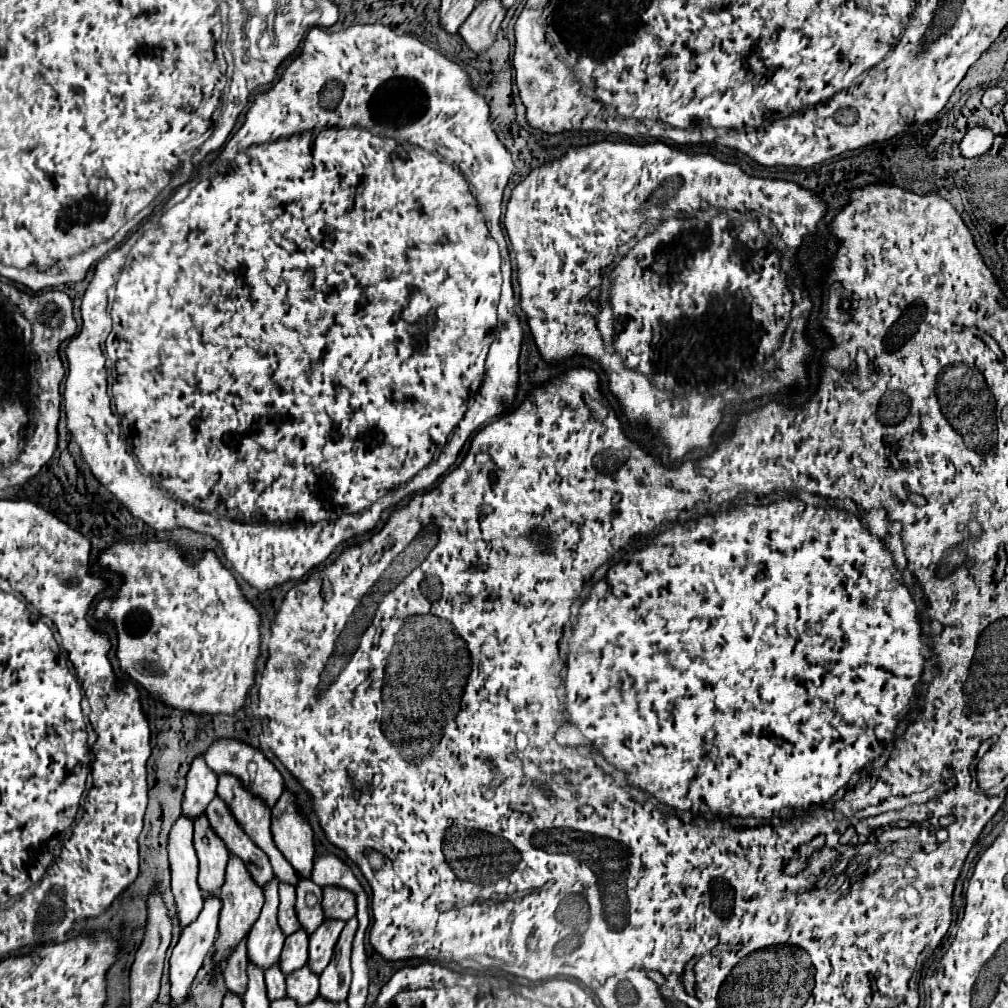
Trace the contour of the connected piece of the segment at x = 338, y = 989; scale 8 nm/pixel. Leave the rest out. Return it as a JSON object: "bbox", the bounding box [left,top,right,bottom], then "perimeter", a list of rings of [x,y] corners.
{"bbox":[320,916,358,1000],"perimeter":[[[356,916],[350,918],[336,942],[334,956],[326,970],[320,974],[320,996],[326,1000],[346,1000],[348,986],[350,986],[350,950],[352,950],[352,938],[358,928]]]}

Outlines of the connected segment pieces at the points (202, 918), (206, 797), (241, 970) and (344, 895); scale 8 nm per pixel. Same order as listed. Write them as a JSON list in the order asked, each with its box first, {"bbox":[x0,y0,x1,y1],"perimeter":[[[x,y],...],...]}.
[{"bbox":[170,896,220,1006],"perimeter":[[[204,896],[204,908],[202,912],[198,914],[198,918],[188,924],[184,930],[182,930],[182,936],[178,940],[178,944],[174,946],[172,950],[172,956],[170,956],[170,996],[172,996],[172,1006],[178,1006],[186,996],[188,996],[188,990],[190,990],[190,984],[196,976],[196,972],[200,970],[208,950],[212,948],[212,942],[216,938],[216,932],[218,932],[218,914],[220,914],[220,898],[218,896]]]},{"bbox":[182,756,218,820],"perimeter":[[[204,756],[194,758],[186,774],[186,792],[184,792],[182,812],[192,820],[200,816],[210,804],[210,800],[216,796],[216,786],[218,786],[218,778],[212,772],[212,768],[206,766]]]},{"bbox":[224,940,248,996],"perimeter":[[[240,940],[224,962],[226,988],[240,994],[240,996],[242,996],[242,988],[246,988],[246,964],[248,964],[246,940]]]},{"bbox":[322,886,356,920],"perimeter":[[[326,886],[322,908],[324,908],[326,918],[348,920],[350,916],[356,914],[354,892],[346,890],[346,888],[340,888],[340,886]]]}]

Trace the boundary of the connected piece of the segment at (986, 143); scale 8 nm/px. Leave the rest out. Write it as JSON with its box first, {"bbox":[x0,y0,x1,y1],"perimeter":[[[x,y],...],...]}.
{"bbox":[960,128,994,158],"perimeter":[[[974,128],[974,130],[970,130],[962,138],[960,150],[962,150],[962,154],[966,158],[980,156],[980,154],[984,154],[992,146],[992,138],[994,138],[994,134],[988,128]]]}

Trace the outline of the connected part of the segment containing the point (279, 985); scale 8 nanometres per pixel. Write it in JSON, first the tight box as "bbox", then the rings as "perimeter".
{"bbox":[264,964,286,1000],"perimeter":[[[272,964],[270,968],[266,968],[264,972],[266,976],[266,988],[268,988],[268,998],[270,1000],[278,1000],[282,996],[286,996],[286,984],[284,984],[284,974],[280,970],[280,964]]]}

